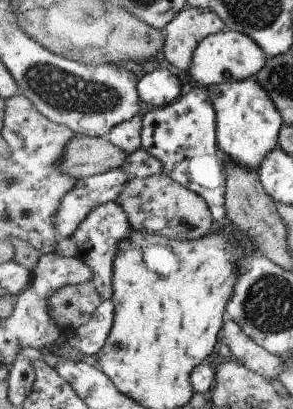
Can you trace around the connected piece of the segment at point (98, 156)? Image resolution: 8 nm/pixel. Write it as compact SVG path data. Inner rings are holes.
M75 136L65 151L61 171L77 179L93 177L122 168L127 156L126 151L104 136Z

